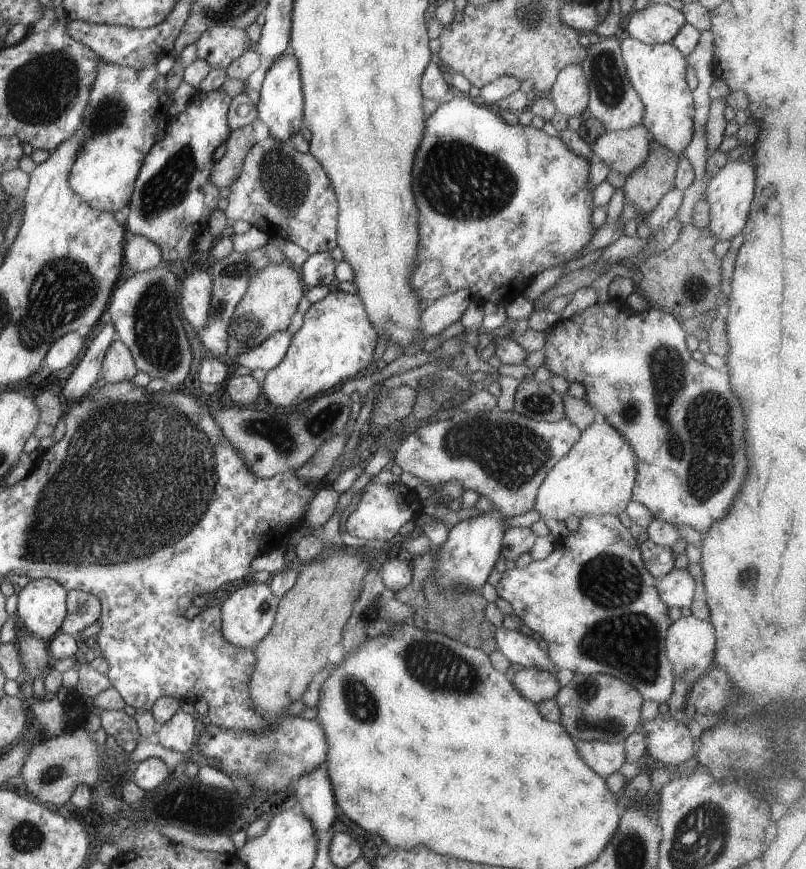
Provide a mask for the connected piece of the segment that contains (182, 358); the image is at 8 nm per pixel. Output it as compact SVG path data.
M164 262L147 270L146 272L134 273L132 278L121 281L113 290L110 297L107 311L110 315L111 324L122 341L130 350L135 360L138 372L147 374L151 379L160 378L168 384L169 389L177 389L184 382L184 378L190 372L192 364L192 354L190 353L190 344L186 337L186 331L180 321L178 288L182 272L174 270Z

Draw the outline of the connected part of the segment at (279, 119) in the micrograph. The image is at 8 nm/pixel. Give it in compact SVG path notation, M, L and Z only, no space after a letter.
M294 55L278 57L267 70L259 92L258 117L269 128L270 135L282 142L289 141L303 123L303 90L298 59Z

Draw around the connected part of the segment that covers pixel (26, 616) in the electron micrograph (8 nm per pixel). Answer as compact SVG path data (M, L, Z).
M34 579L18 593L20 628L35 637L50 640L66 621L67 590L52 579Z

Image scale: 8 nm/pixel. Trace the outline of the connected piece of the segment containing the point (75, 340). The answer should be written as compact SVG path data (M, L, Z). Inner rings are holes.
M72 331L61 336L52 343L44 357L45 370L62 370L74 362L84 348L84 338L80 337L78 331Z

